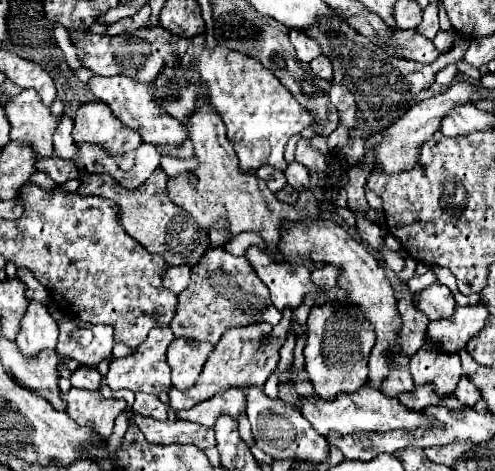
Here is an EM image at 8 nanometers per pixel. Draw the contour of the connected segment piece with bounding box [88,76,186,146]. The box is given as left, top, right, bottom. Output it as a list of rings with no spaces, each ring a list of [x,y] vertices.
[[[94,76],[88,82],[88,88],[92,90],[92,94],[96,98],[100,98],[102,102],[106,102],[114,116],[126,124],[132,130],[138,130],[142,136],[142,142],[146,144],[154,144],[154,146],[180,146],[186,140],[186,128],[182,128],[182,124],[178,120],[174,120],[172,116],[168,116],[156,102],[154,102],[154,86],[146,84],[146,82],[138,82],[132,80],[128,76]]]

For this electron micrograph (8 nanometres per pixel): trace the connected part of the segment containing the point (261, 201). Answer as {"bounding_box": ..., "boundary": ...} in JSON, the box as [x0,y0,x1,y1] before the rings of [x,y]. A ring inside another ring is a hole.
{"bounding_box":[168,104,320,262],"boundary":[[[204,104],[204,106],[194,110],[194,114],[188,122],[188,134],[194,140],[196,156],[200,160],[200,166],[194,170],[200,184],[196,188],[192,188],[186,180],[186,174],[170,178],[168,180],[170,200],[174,204],[178,204],[180,208],[184,208],[186,212],[190,212],[194,216],[194,220],[206,232],[210,232],[210,228],[218,220],[228,218],[226,222],[228,222],[228,236],[230,238],[238,236],[242,232],[254,232],[254,234],[262,236],[262,240],[266,244],[264,252],[270,254],[272,260],[284,262],[286,254],[278,248],[278,244],[282,240],[282,224],[286,220],[294,222],[294,220],[312,220],[312,218],[316,218],[314,214],[318,214],[318,204],[320,202],[314,198],[314,194],[310,190],[304,190],[304,192],[300,192],[300,198],[298,198],[296,204],[284,204],[274,196],[274,192],[270,192],[266,188],[266,184],[260,178],[256,178],[254,174],[242,174],[242,170],[238,166],[234,146],[226,138],[224,122],[214,112],[212,106]]]}

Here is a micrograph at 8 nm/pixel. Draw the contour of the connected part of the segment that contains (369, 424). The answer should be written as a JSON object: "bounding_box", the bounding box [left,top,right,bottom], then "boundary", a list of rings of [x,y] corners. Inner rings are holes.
{"bounding_box":[300,386,434,436],"boundary":[[[362,386],[360,390],[352,394],[340,394],[336,400],[326,402],[320,400],[318,396],[314,398],[302,398],[300,404],[302,416],[322,434],[328,436],[328,432],[338,432],[338,434],[352,434],[352,432],[388,432],[388,430],[406,430],[414,432],[418,428],[430,428],[434,420],[430,420],[424,412],[416,412],[400,404],[398,398],[390,398],[384,392]]]}

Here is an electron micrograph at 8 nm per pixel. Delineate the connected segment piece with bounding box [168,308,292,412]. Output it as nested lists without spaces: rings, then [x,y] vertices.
[[[286,308],[282,312],[282,320],[276,326],[270,324],[252,324],[246,328],[230,328],[224,332],[222,340],[214,346],[214,352],[208,356],[202,374],[198,376],[198,382],[188,388],[188,390],[178,390],[178,388],[170,388],[168,396],[168,408],[178,412],[178,410],[188,410],[194,404],[208,400],[210,396],[228,390],[228,388],[248,388],[248,386],[258,386],[262,388],[264,382],[268,380],[268,376],[276,370],[278,366],[278,352],[282,348],[282,344],[286,342],[286,334],[290,328],[290,320],[292,320],[292,310]]]

